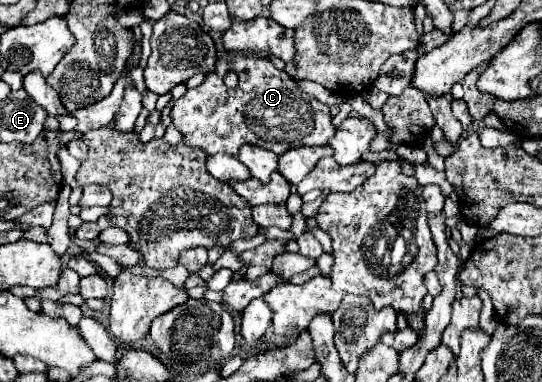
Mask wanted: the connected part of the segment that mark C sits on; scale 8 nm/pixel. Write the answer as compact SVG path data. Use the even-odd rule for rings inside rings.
M228 51L218 53L216 73L208 75L200 87L188 89L174 103L170 117L172 117L172 125L182 133L184 143L188 143L188 147L200 147L206 155L224 153L236 157L238 149L246 143L282 155L284 151L302 145L326 145L328 139L332 139L332 135L336 133L328 105L306 95L292 77L288 77L284 71L278 71L268 59L246 59L246 55L232 55ZM230 71L238 75L238 85L234 89L228 89L224 85L224 77Z

